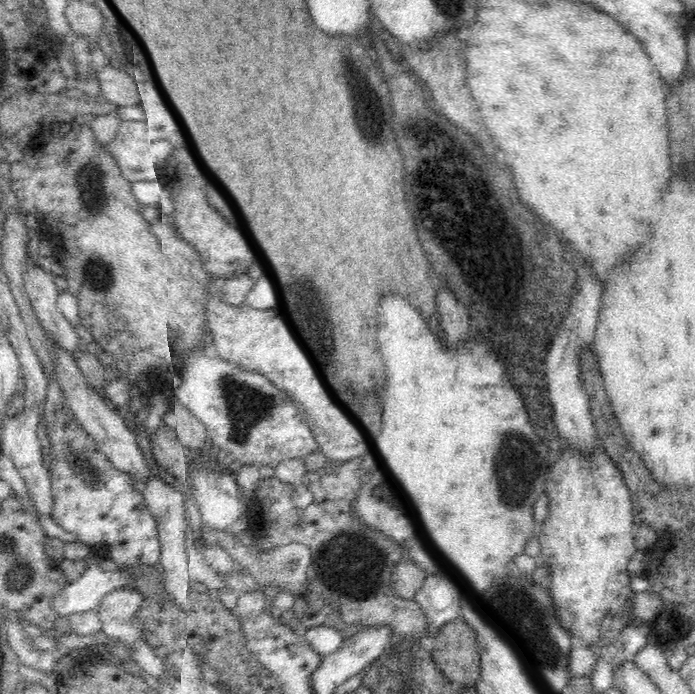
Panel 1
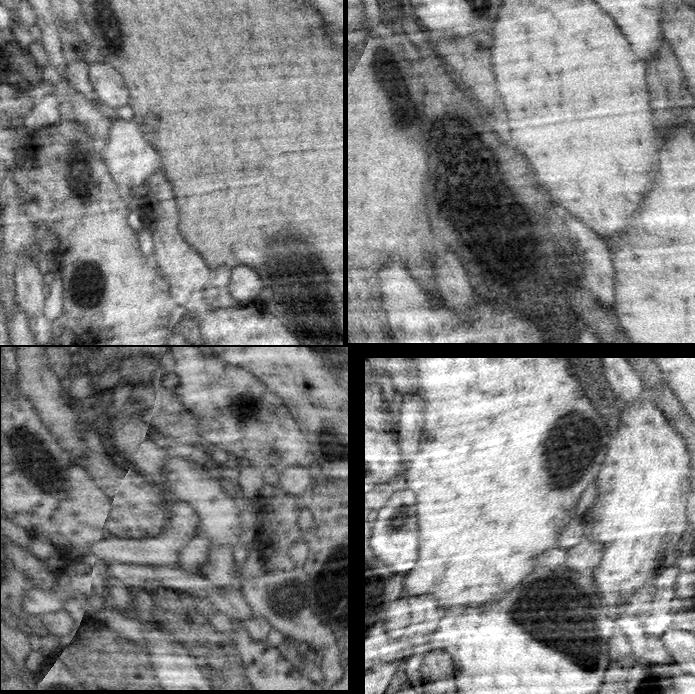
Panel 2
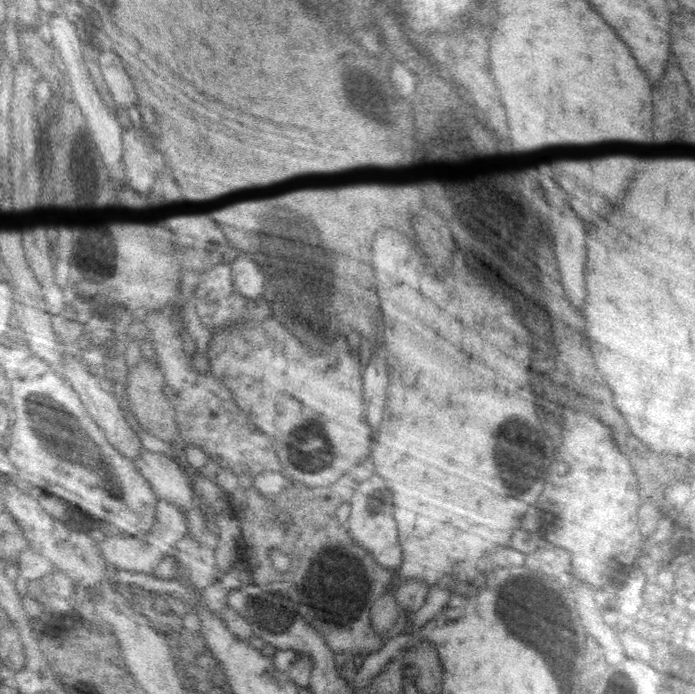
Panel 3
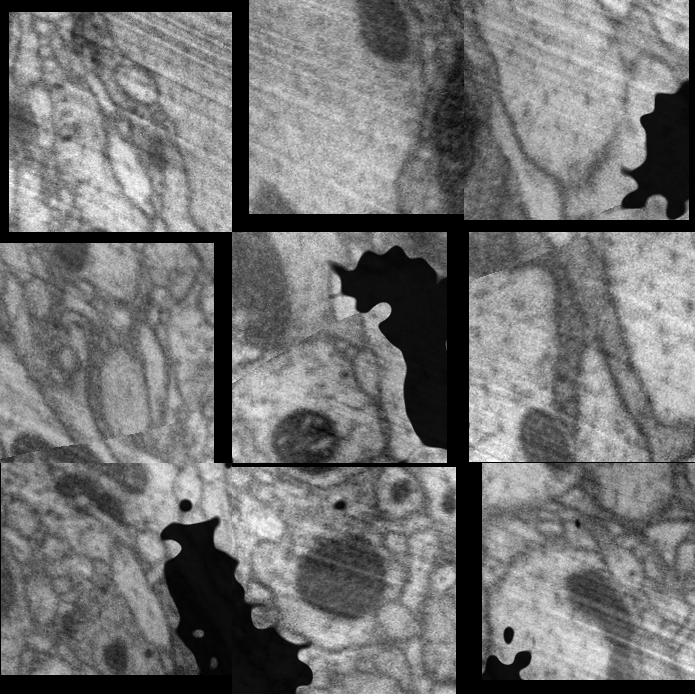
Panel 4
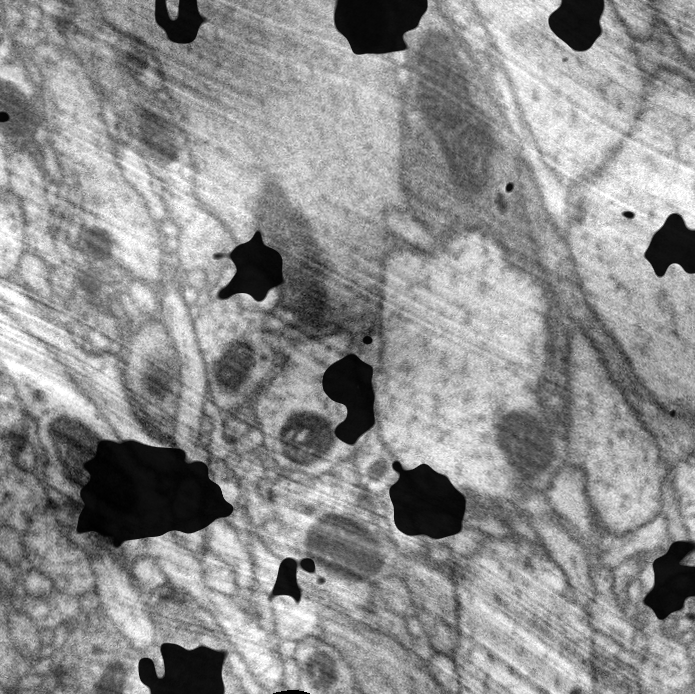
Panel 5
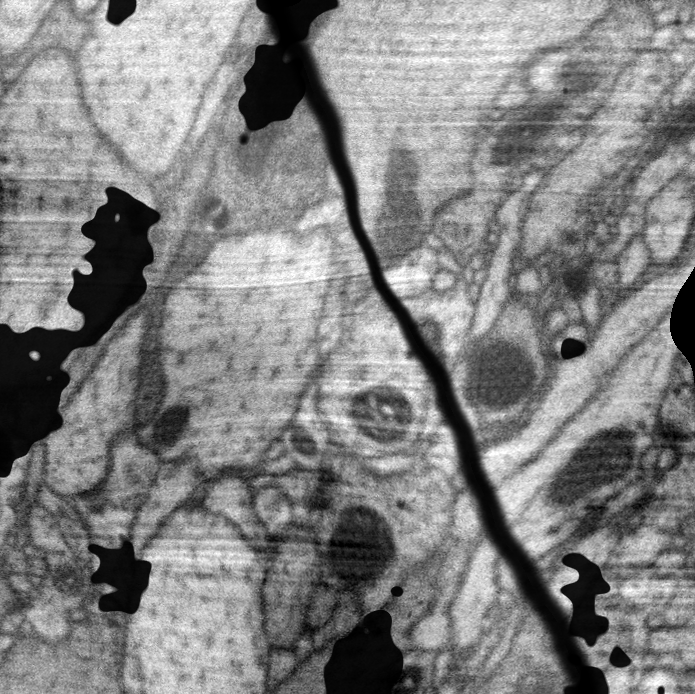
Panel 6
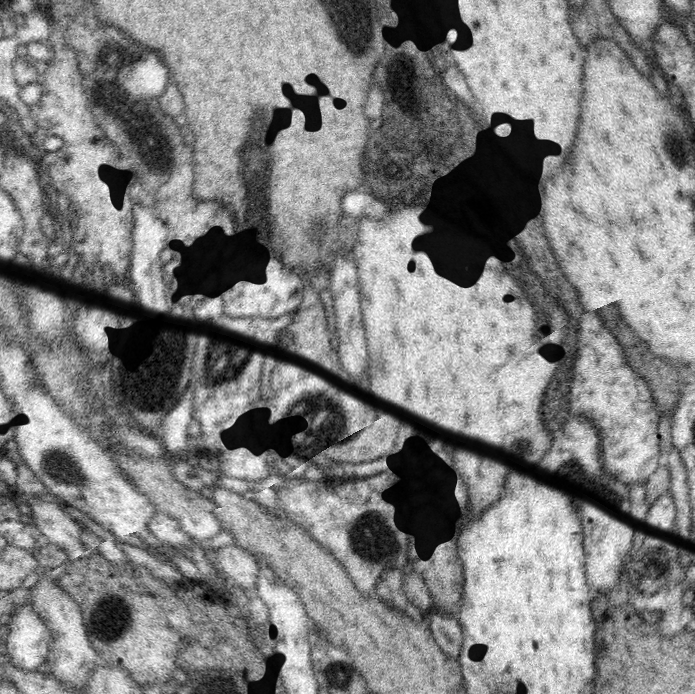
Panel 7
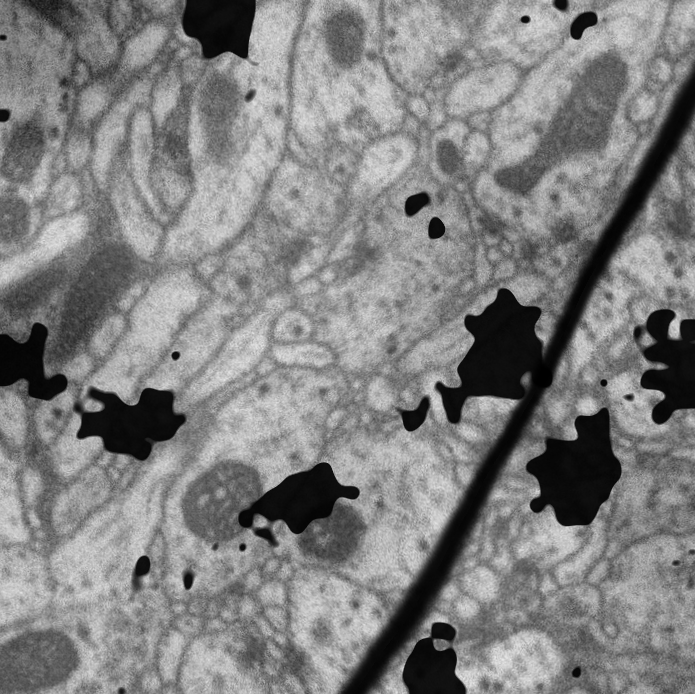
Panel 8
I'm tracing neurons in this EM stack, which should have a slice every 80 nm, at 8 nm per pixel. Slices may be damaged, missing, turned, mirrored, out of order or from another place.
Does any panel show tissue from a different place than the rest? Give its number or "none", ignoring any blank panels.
8

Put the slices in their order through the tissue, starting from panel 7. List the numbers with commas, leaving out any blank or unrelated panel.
7, 6, 5, 4, 3, 2, 1

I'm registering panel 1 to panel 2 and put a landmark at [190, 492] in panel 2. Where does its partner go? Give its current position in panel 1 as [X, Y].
[193, 480]

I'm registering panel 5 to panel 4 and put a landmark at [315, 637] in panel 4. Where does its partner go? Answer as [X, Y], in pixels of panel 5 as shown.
[326, 604]

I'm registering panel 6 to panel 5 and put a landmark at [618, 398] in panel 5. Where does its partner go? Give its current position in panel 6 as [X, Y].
[87, 398]

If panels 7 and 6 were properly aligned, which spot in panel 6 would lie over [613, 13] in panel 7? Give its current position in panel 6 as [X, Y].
[48, 6]

